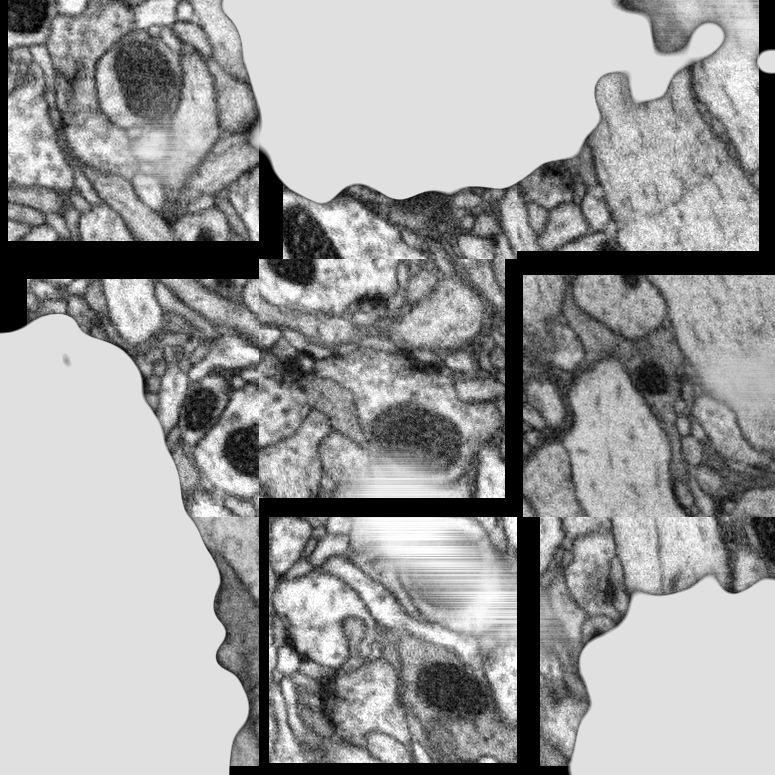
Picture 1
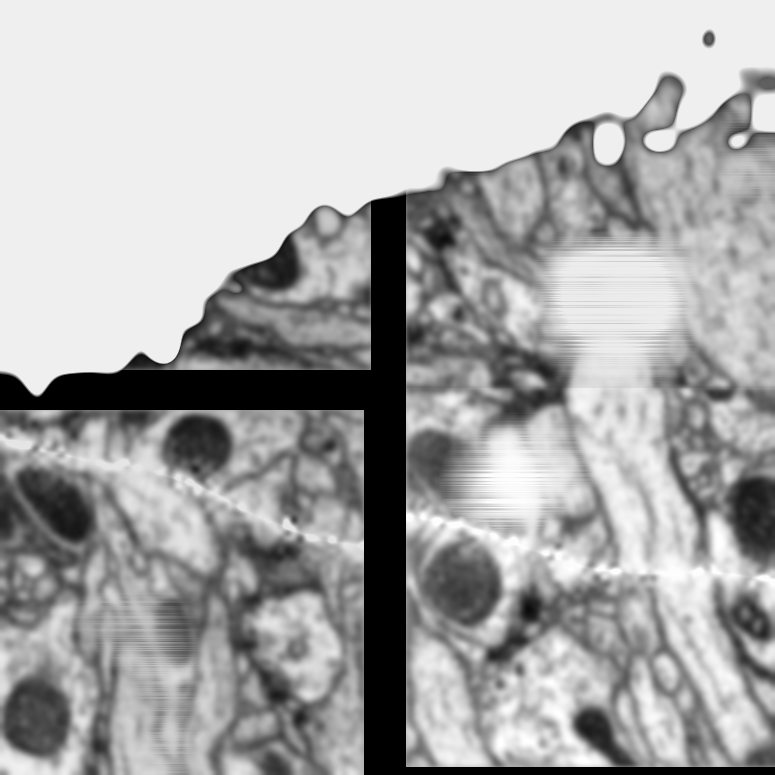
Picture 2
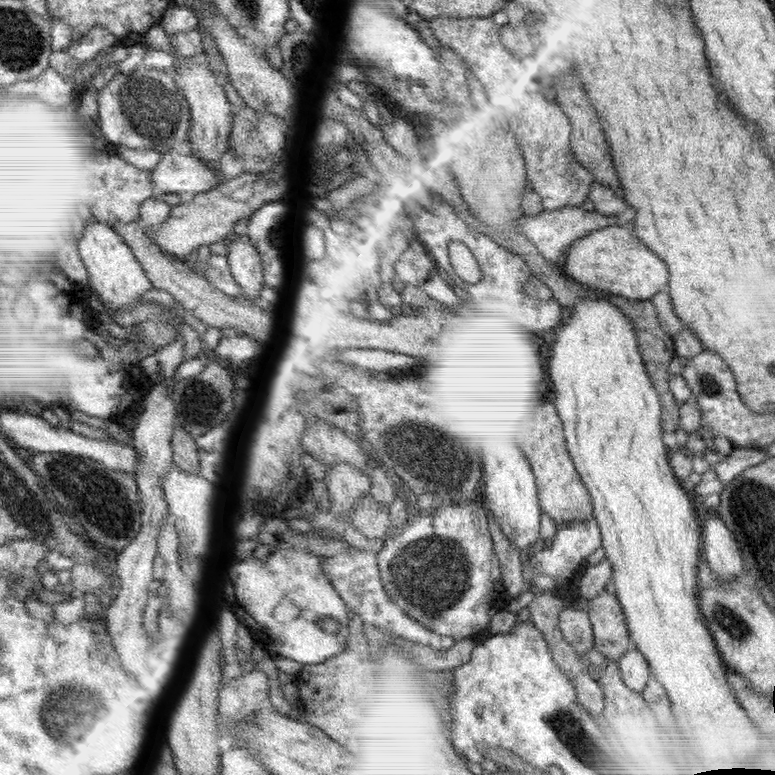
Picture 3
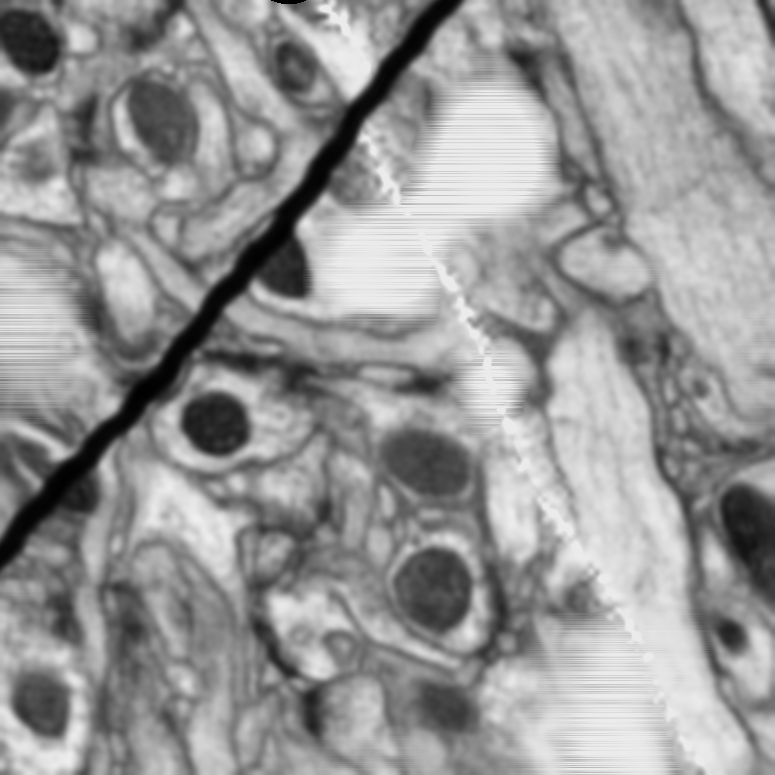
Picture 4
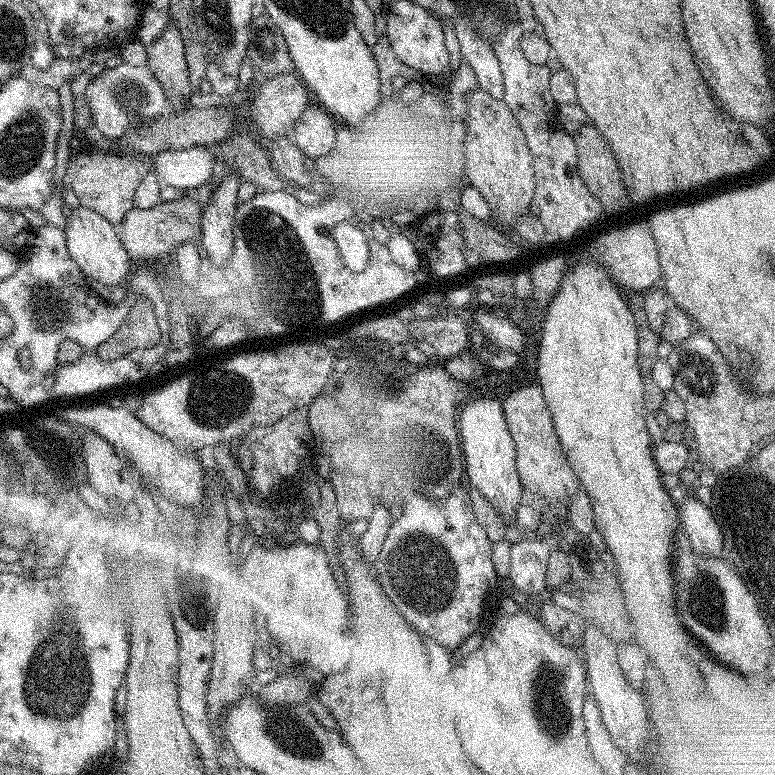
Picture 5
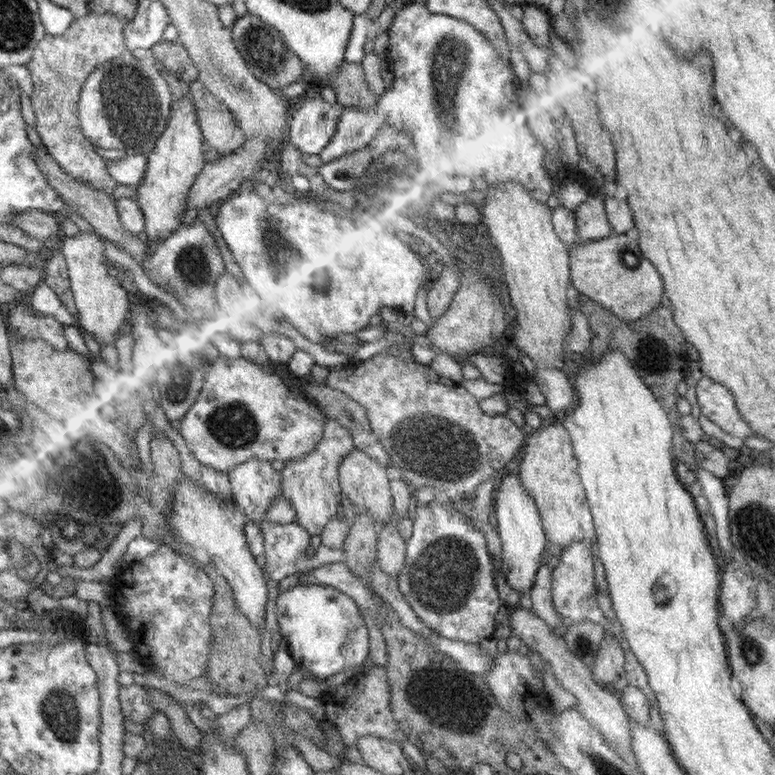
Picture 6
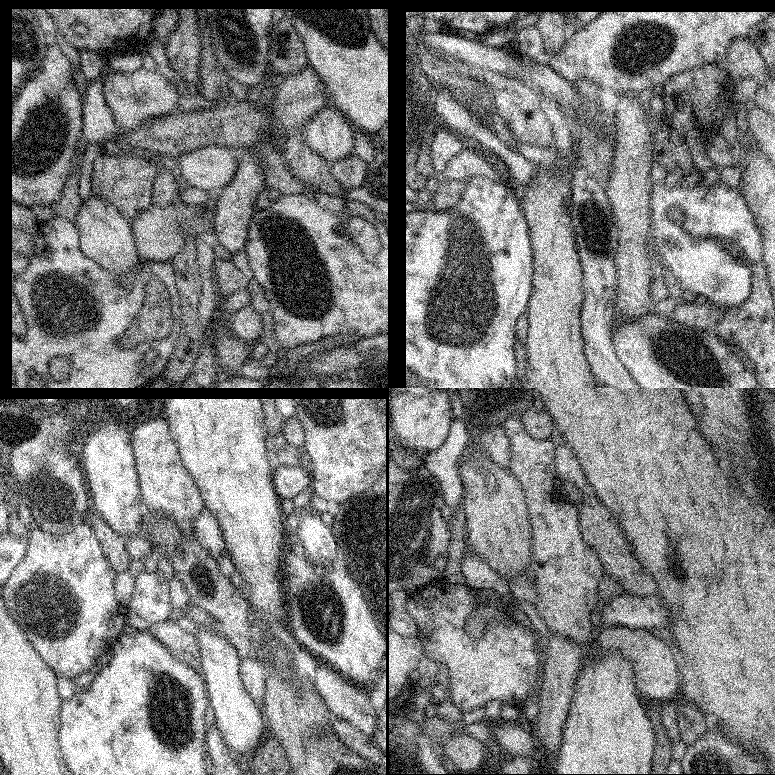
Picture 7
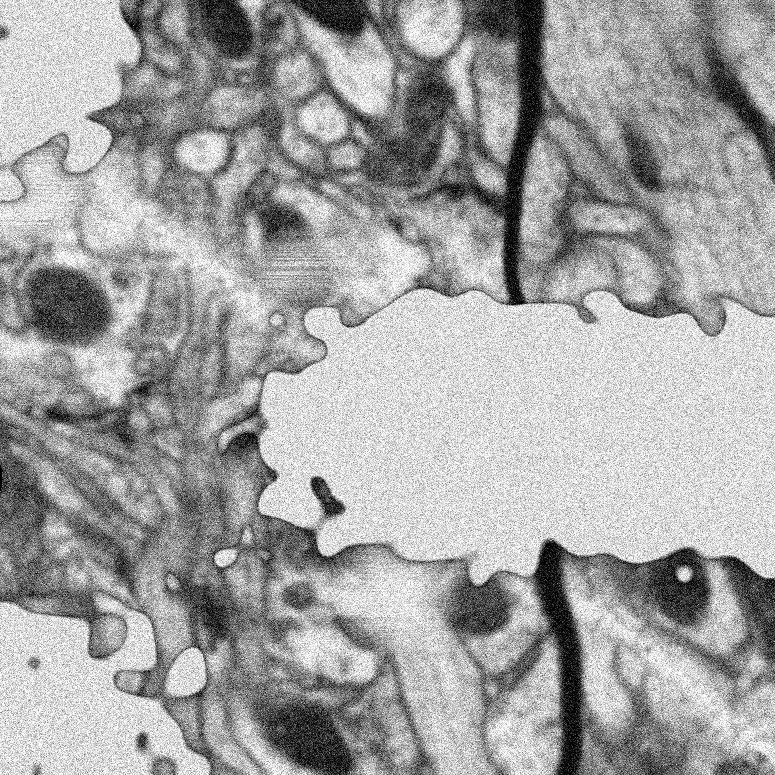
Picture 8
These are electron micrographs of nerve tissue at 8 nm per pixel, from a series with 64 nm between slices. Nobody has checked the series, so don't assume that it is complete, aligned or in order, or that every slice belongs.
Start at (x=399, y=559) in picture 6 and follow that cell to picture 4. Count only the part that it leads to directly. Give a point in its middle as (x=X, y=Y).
(x=380, y=541)

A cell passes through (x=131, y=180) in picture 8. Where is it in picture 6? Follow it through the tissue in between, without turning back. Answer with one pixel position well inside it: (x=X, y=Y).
(x=59, y=68)

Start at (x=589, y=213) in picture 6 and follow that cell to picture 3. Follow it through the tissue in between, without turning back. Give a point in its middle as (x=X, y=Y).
(x=554, y=231)

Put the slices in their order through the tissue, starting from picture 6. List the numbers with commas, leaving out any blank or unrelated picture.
6, 1, 4, 3, 2, 5, 7, 8

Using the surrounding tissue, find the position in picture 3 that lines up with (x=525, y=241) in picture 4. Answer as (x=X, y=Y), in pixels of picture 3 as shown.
(x=526, y=242)

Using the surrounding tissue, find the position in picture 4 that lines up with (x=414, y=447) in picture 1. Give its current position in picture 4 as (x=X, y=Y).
(x=421, y=466)

